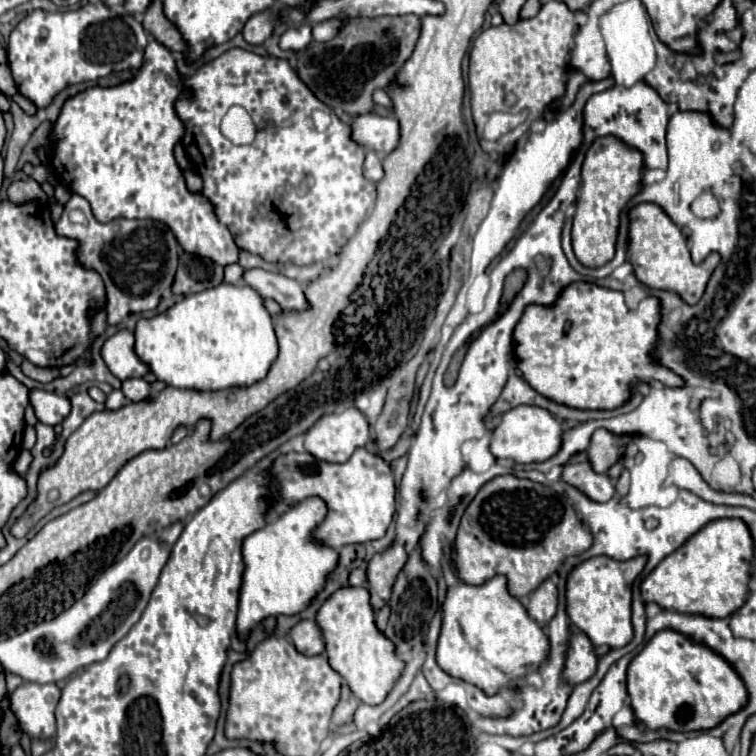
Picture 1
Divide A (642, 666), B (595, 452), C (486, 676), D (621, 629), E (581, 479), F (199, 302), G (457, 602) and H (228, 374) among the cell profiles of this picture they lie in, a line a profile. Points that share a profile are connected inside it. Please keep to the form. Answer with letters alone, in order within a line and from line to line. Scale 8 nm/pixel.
A
B
C G
D
E
F H

